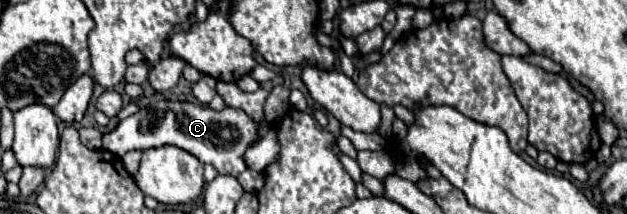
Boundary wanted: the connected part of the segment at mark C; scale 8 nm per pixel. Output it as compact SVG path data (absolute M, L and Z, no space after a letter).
M160 100L146 108L140 108L140 112L122 120L116 130L104 134L102 148L116 156L124 156L130 150L148 150L172 144L194 154L200 162L212 164L220 174L238 176L246 170L242 154L254 140L256 122L252 122L250 116L246 116L242 110L224 108L222 112L214 112L208 106L202 108L190 102Z

